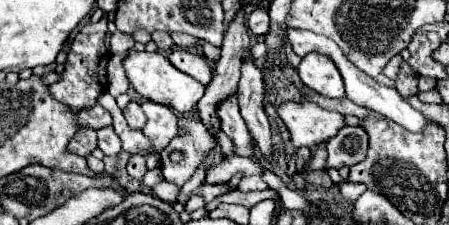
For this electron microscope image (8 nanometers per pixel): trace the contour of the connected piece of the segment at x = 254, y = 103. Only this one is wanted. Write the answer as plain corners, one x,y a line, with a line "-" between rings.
246,58
242,62
242,76
238,84
238,106
240,114
258,144
264,158
272,158
272,138
270,138
270,124
266,118
266,112
262,108
264,100
264,74
254,64
252,58

